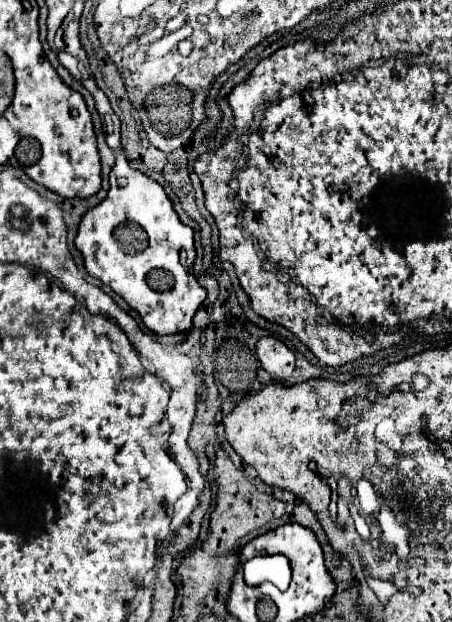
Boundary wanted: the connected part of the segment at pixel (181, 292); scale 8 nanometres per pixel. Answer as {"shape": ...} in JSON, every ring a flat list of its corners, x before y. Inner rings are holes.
{"shape":[[73,20,73,34,63,34,63,40,67,44,67,52,57,54,61,56,61,64,69,68,73,78,77,78,93,94,97,112,101,118,109,114,115,130,115,136,107,136,107,144,115,152,115,166,109,174,109,194,101,204,83,216,75,238,75,246,83,252,85,258,85,270,107,284,133,310,137,310,143,324,151,332,159,336,189,332,193,328,193,316,207,296,205,288,199,286,199,282,193,278,193,230,181,224,161,184,147,178,139,170,129,168,119,144,119,118,113,114,107,96,95,86,91,78,89,58,79,38,77,20]]}

